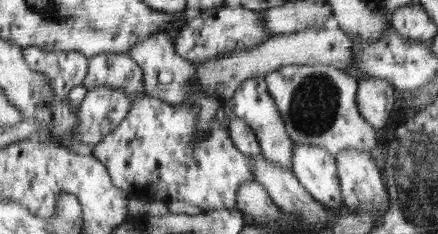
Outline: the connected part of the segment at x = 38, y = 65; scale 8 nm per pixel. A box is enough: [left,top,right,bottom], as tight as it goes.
[22,46,88,98]

